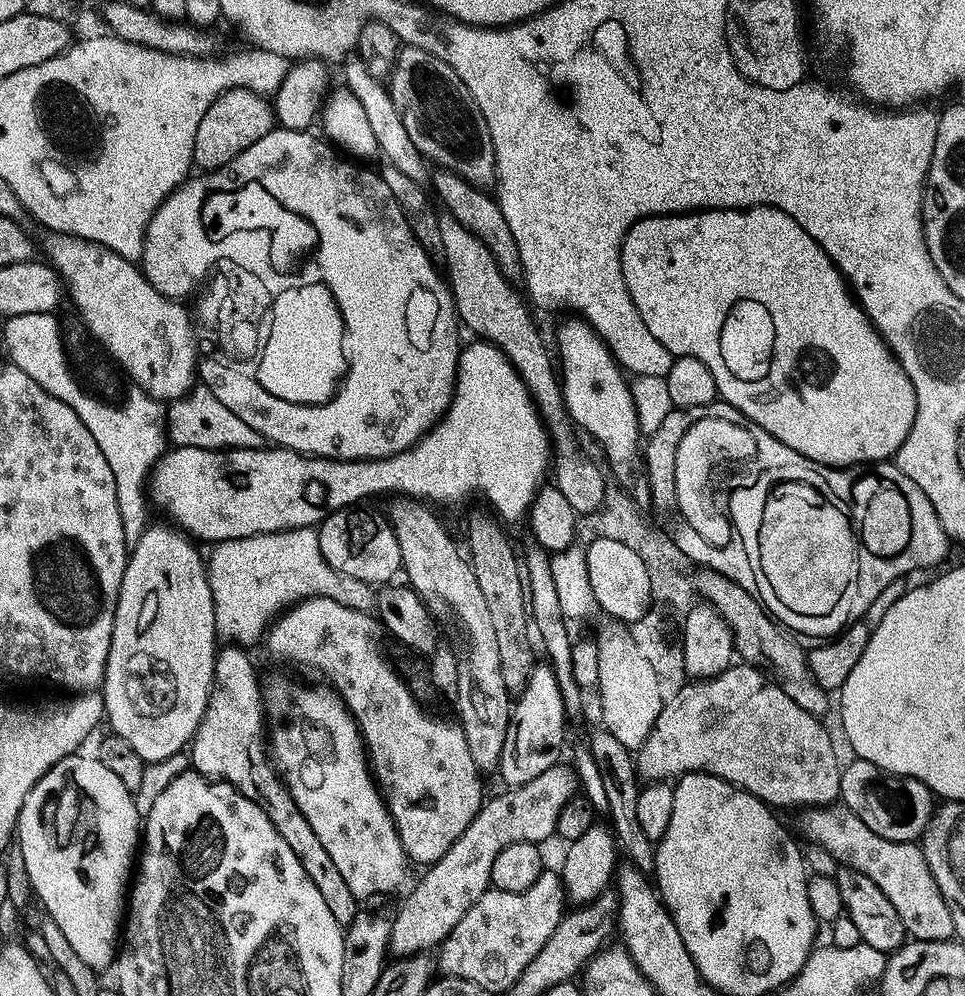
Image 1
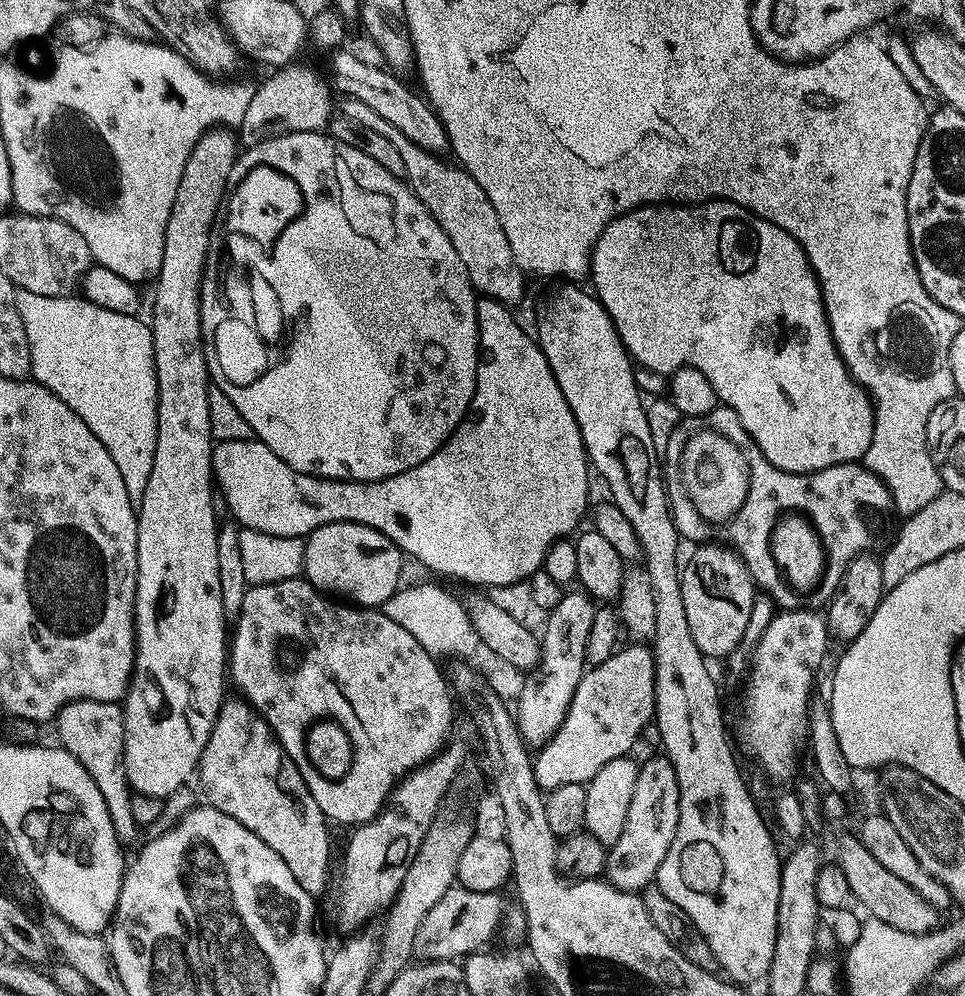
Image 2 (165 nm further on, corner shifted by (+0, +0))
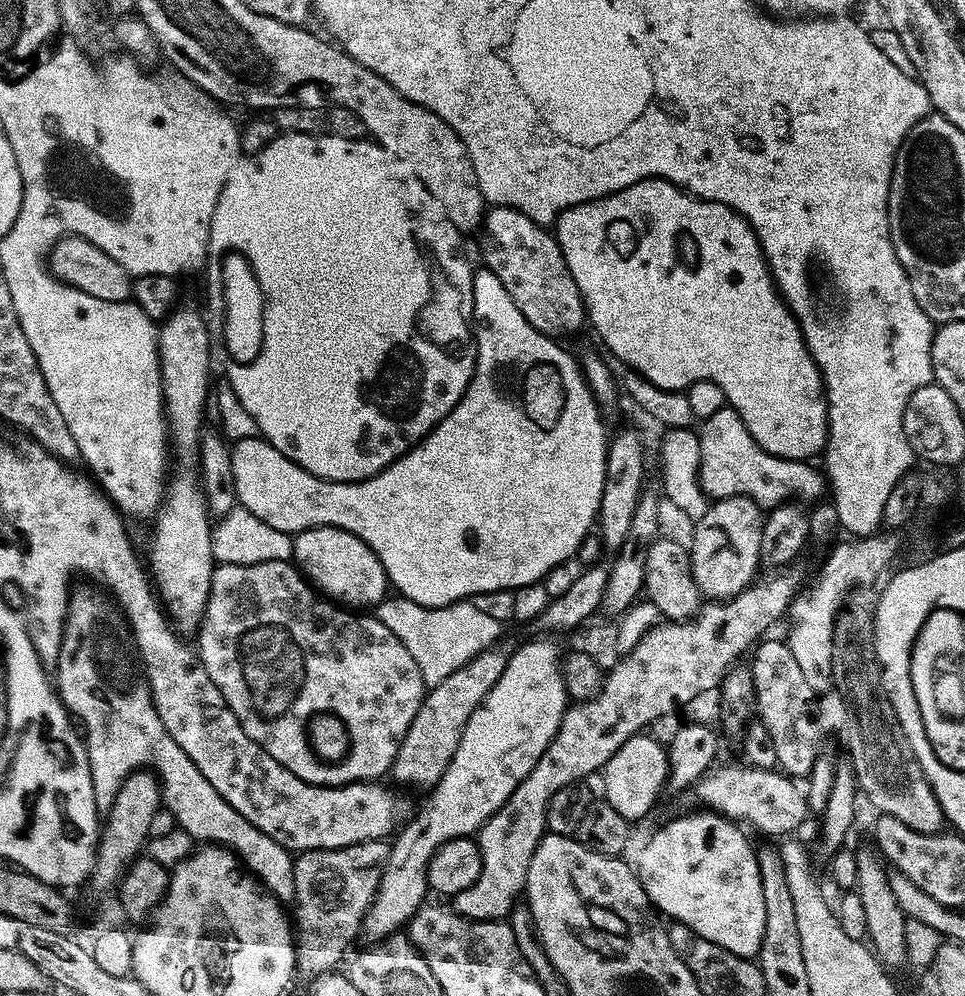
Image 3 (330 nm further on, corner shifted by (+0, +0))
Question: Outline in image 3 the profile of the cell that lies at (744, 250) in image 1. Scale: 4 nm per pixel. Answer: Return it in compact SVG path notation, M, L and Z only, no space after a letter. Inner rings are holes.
M653 178L638 182L626 190L618 190L609 196L566 209L556 218L554 235L574 278L574 286L578 286L580 297L584 299L587 323L590 328L592 324L593 330L600 335L601 342L625 364L625 369L645 376L665 392L679 393L687 390L696 380L718 382L718 386L722 386L727 407L735 410L738 418L742 418L746 430L750 430L754 442L758 442L762 450L778 458L805 462L811 461L811 456L819 457L823 453L828 443L828 402L824 399L824 379L808 353L804 335L800 333L800 324L776 291L776 283L772 281L772 272L768 269L762 246L743 216L716 200L699 200L697 196L685 192L668 180Z

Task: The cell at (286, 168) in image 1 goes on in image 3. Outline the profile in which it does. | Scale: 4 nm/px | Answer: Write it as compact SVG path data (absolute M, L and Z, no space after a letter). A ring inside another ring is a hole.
M291 130L285 132L285 136L277 135L261 152L241 159L240 163L236 165L236 169L230 174L230 178L225 182L222 194L218 198L220 212L212 218L212 221L221 226L230 225L230 235L233 236L234 243L240 244L240 248L244 248L244 252L248 252L248 261L256 264L256 272L260 272L260 281L262 281L267 295L267 343L263 347L263 355L254 358L252 364L229 363L226 384L234 390L234 394L238 394L238 402L242 402L242 406L246 406L250 418L254 418L257 433L262 434L263 439L270 441L279 452L286 454L286 458L290 458L298 466L302 466L302 470L323 480L333 480L334 482L369 480L384 468L390 467L399 456L404 455L408 449L420 443L434 426L438 426L438 422L442 422L442 418L446 418L446 414L450 414L450 410L454 410L454 406L463 398L464 391L468 389L468 384L472 381L472 375L476 369L474 325L472 323L472 274L474 268L473 265L468 265L468 260L464 257L463 250L460 249L460 239L462 239L460 229L454 226L454 222L450 222L450 214L446 214L446 210L442 210L442 202L438 202L438 198L434 198L434 194L430 194L430 190L426 190L422 178L418 178L418 174L414 174L414 170L410 170L410 166L406 166L406 162L402 162L402 158L394 158L394 154L390 154L390 150L386 150L381 144L368 138L351 140L350 138L318 136L311 132L293 132Z

